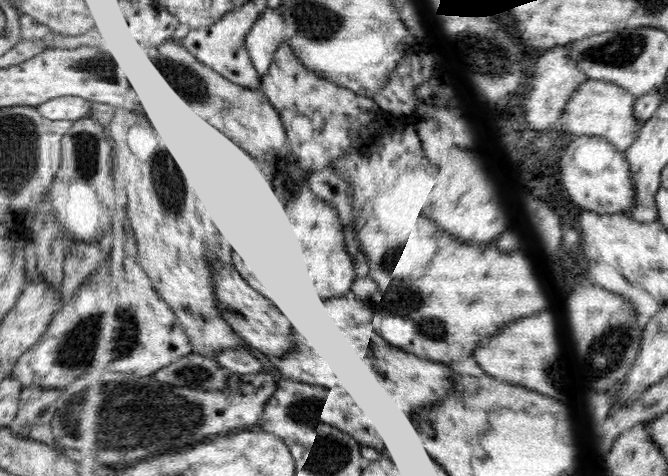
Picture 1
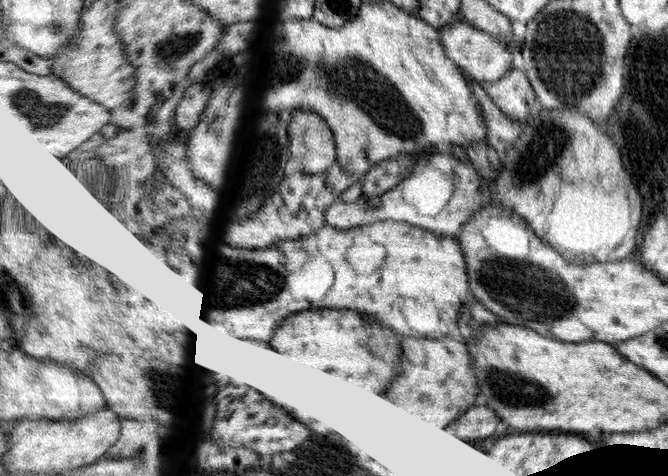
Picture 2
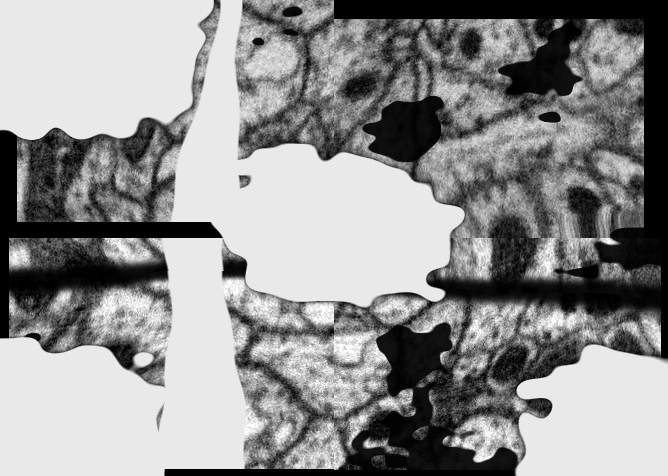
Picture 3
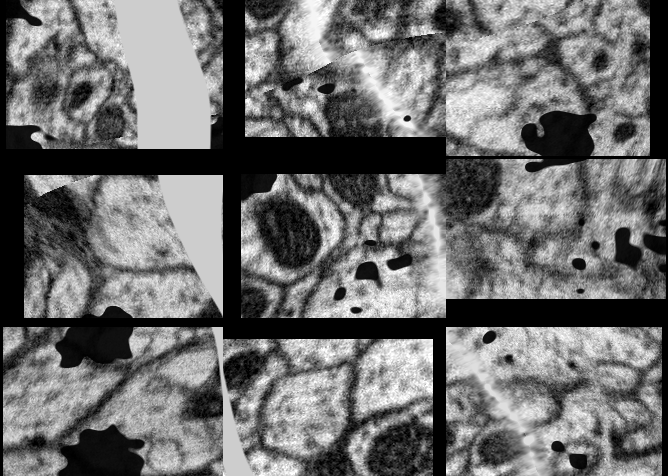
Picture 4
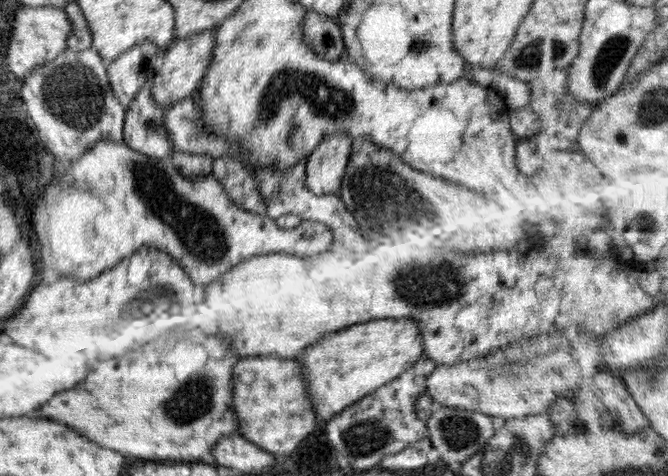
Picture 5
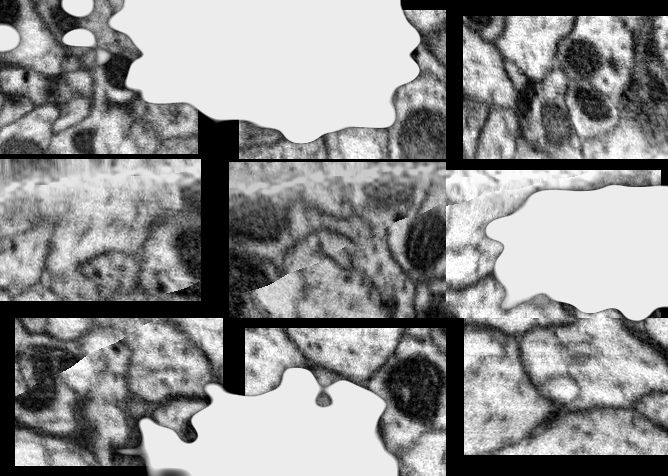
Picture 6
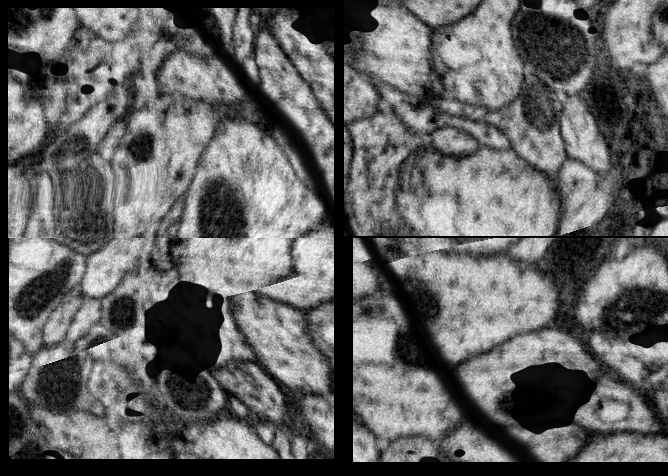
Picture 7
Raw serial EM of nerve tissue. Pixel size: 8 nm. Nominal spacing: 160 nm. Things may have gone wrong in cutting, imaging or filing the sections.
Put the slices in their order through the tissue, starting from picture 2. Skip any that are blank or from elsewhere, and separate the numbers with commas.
2, 5, 4, 6, 7, 3, 1

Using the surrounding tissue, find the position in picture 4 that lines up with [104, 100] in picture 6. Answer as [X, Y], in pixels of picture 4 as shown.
[612, 92]

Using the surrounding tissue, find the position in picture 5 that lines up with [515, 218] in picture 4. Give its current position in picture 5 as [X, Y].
[494, 246]

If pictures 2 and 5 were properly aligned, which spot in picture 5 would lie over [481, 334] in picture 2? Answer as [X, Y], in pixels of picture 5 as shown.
[189, 355]

